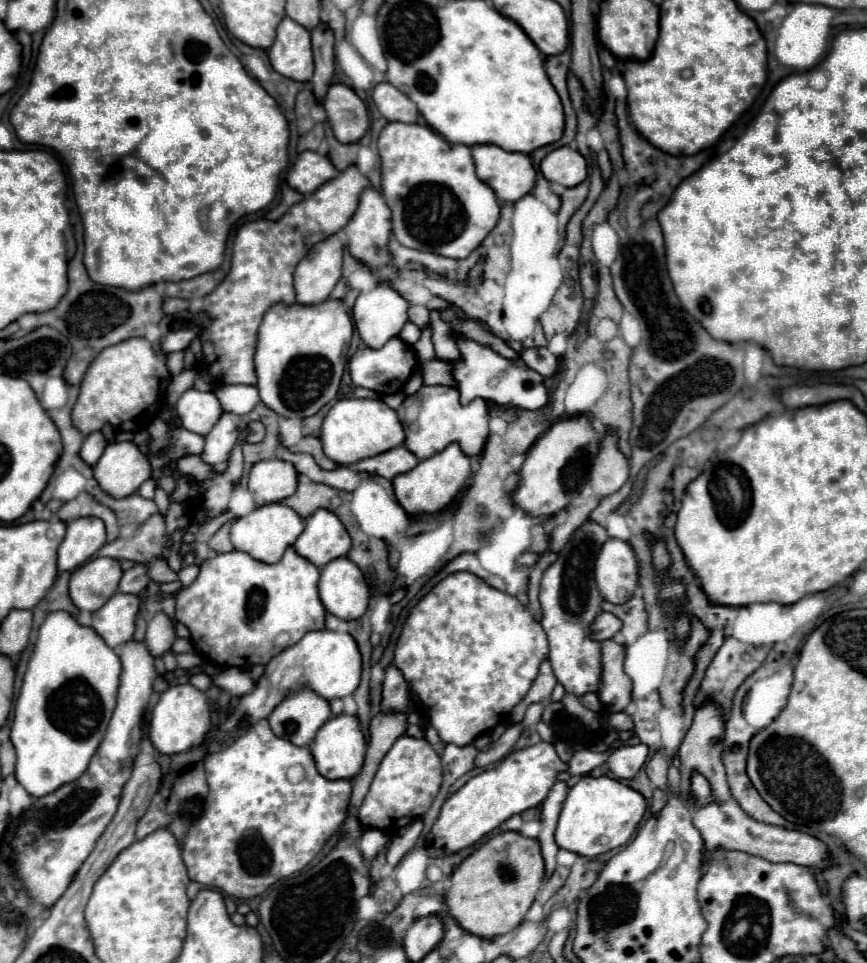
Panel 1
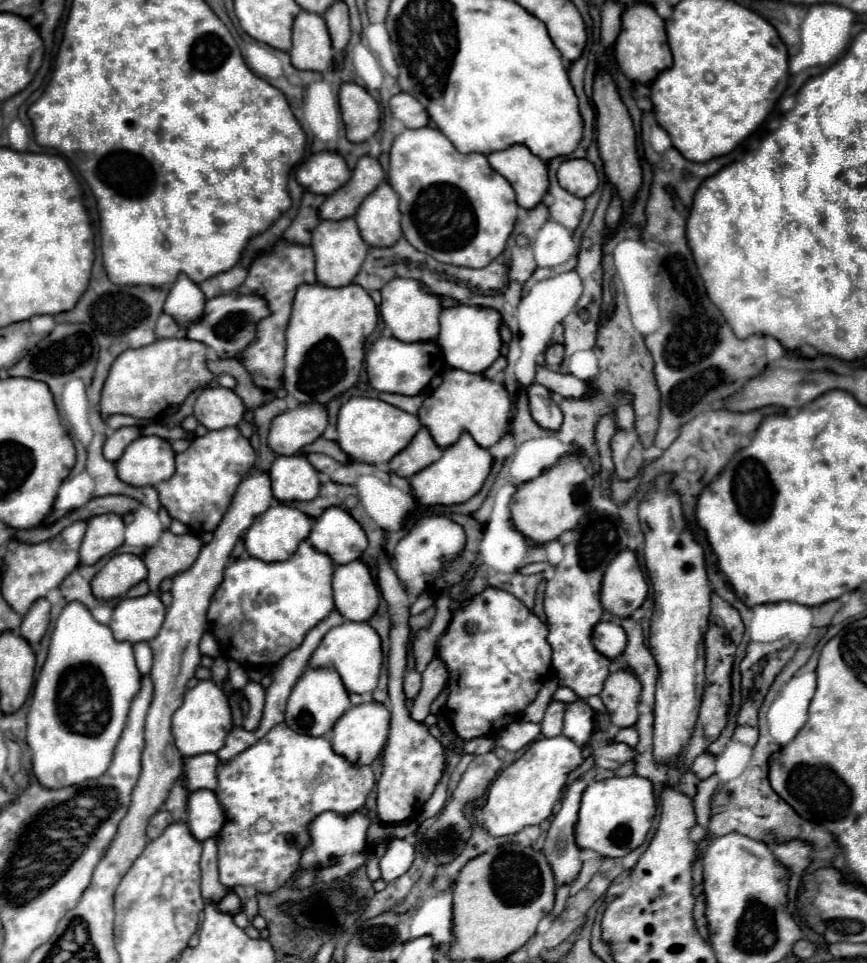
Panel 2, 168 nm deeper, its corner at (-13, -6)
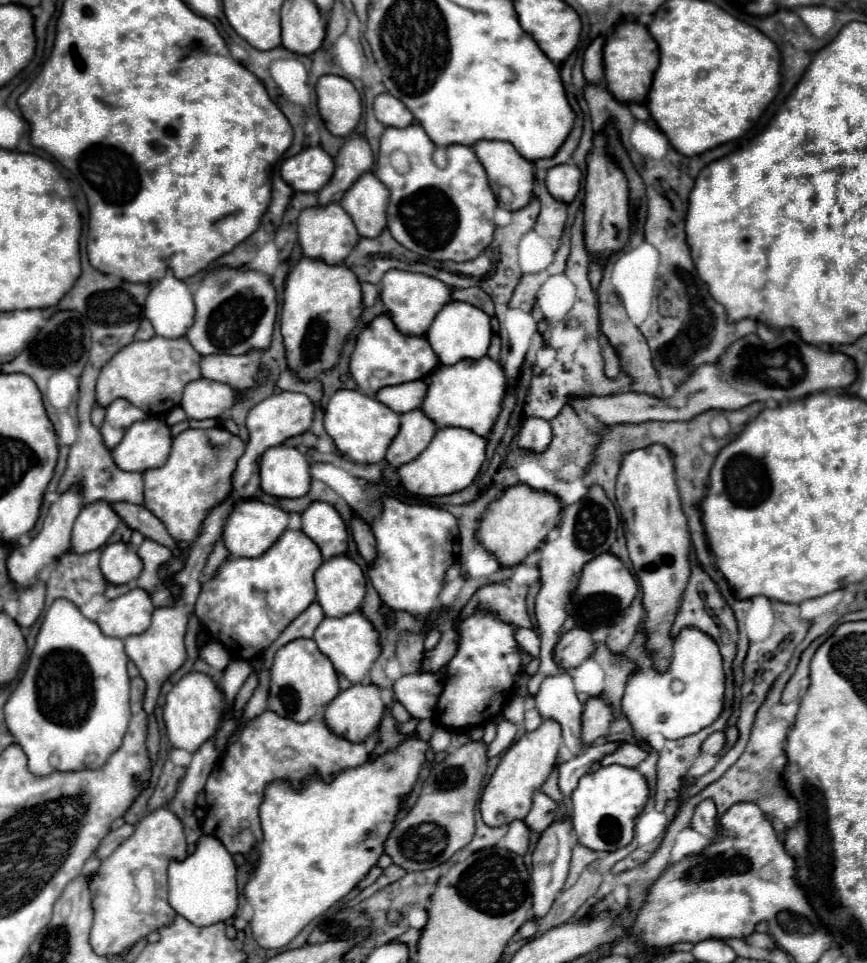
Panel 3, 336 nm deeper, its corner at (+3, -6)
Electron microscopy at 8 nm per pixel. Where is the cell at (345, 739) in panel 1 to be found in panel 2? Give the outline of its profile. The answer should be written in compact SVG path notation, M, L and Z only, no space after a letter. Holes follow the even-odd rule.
M368 701L368 703L360 703L350 707L332 727L332 747L336 753L340 753L342 757L346 757L350 763L358 763L358 765L366 765L372 763L386 739L388 739L388 729L390 729L390 711L386 709L386 705L378 703L378 701Z

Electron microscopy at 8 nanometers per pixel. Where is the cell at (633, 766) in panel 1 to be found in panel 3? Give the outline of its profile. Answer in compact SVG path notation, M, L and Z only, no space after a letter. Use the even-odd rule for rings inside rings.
M568 673L542 681L536 695L536 709L540 711L542 719L552 719L562 725L562 737L572 755L580 755L586 749L580 737L584 707L576 697L574 683Z

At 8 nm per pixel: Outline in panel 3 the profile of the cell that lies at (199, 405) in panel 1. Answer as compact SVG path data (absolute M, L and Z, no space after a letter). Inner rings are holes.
M196 379L186 385L180 407L188 419L218 419L234 405L234 389L210 379Z

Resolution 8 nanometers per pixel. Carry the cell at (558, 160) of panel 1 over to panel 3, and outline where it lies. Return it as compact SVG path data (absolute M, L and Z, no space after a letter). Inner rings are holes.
M564 163L548 169L546 187L554 199L562 203L570 203L580 189L580 179L582 179L580 169L576 165Z

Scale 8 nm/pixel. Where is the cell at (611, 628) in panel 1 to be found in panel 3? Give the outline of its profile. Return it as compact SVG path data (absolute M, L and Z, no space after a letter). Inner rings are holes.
M574 627L572 631L566 631L560 637L554 655L562 669L572 669L578 667L584 659L588 659L594 651L596 651L596 643L592 639L592 633L582 627Z

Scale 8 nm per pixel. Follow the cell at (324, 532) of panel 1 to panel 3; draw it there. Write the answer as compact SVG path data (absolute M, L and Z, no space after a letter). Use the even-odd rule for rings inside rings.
M316 501L302 515L302 533L320 549L324 559L344 555L348 549L348 529L340 513L324 501Z

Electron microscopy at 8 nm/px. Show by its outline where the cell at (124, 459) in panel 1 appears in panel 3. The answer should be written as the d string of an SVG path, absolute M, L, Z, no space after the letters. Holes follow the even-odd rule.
M150 417L134 423L124 439L112 449L112 459L122 471L144 473L164 465L172 447L172 435L166 423Z

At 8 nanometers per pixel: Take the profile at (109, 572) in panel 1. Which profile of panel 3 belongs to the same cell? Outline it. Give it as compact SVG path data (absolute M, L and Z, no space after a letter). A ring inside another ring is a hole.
M112 543L112 545L106 545L102 549L100 571L106 579L106 583L122 585L122 583L134 581L136 575L140 575L142 563L140 563L140 557L136 555L136 551L130 545Z

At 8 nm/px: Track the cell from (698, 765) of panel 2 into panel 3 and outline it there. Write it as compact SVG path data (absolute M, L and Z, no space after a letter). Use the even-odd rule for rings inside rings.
M718 731L718 733L712 733L704 743L702 743L702 751L704 753L720 753L720 749L724 747L724 731Z

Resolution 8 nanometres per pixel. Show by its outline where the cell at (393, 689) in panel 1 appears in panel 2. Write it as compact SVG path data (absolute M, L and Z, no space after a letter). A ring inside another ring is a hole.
M408 671L404 679L404 691L408 699L414 699L420 691L420 673L418 671Z

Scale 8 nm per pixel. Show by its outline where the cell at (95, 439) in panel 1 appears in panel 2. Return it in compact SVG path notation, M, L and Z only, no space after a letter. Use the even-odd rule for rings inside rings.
M122 427L118 431L114 431L104 445L104 457L108 461L118 461L120 455L124 453L124 449L140 437L140 427Z

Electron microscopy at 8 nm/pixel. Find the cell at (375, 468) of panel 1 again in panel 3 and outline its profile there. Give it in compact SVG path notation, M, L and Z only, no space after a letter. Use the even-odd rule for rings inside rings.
M408 411L402 415L402 425L398 435L388 447L386 461L398 469L400 465L416 459L432 441L432 435L436 435L438 427L420 411Z

